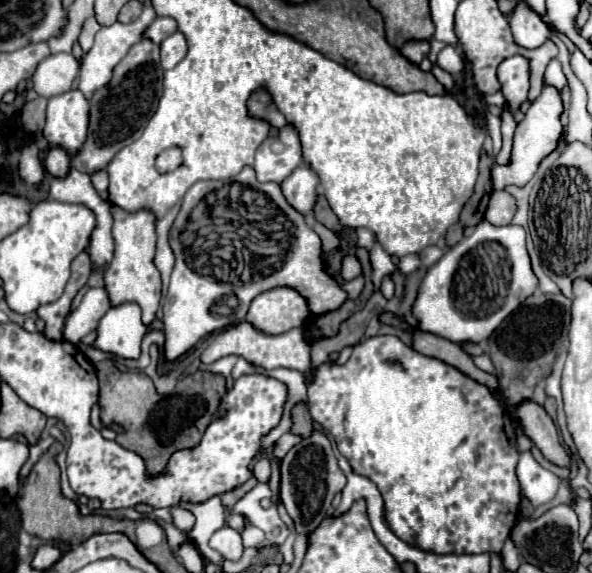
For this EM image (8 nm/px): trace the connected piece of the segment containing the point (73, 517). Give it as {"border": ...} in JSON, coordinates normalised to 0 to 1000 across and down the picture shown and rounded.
{"border":[[[73,791],[69,801],[52,818],[49,832],[39,839],[35,857],[29,864],[29,885],[35,892],[39,923],[49,934],[59,934],[73,944],[110,944],[120,951],[147,944],[147,937],[160,930],[211,930],[225,941],[225,909],[221,906],[188,906],[181,899],[147,899],[140,902],[130,881],[103,864],[100,850],[100,812],[86,791]]]}

